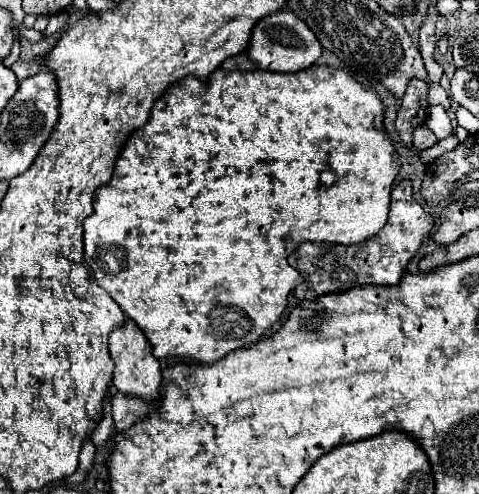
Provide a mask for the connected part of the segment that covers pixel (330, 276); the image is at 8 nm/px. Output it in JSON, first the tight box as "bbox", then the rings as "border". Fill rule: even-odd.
{"bbox":[290,180,434,300],"border":[[[410,180],[398,182],[398,186],[392,190],[392,206],[390,206],[388,222],[376,236],[354,246],[302,242],[290,254],[290,264],[296,266],[304,278],[304,282],[294,290],[294,296],[298,300],[316,300],[322,294],[344,292],[364,284],[374,284],[374,286],[398,284],[406,270],[406,264],[420,248],[420,242],[428,234],[432,224],[434,224],[432,216],[424,212],[424,208],[414,200]]]}

